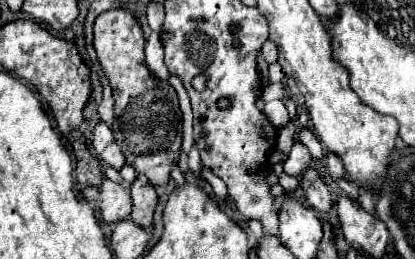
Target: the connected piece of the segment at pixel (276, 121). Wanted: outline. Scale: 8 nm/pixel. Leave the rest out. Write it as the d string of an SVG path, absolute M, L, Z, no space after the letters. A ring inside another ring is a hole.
M279 99L265 103L265 105L263 105L263 113L267 115L267 119L271 121L271 125L273 125L275 129L285 127L287 121L289 121L289 113L287 113L283 101L279 101Z

